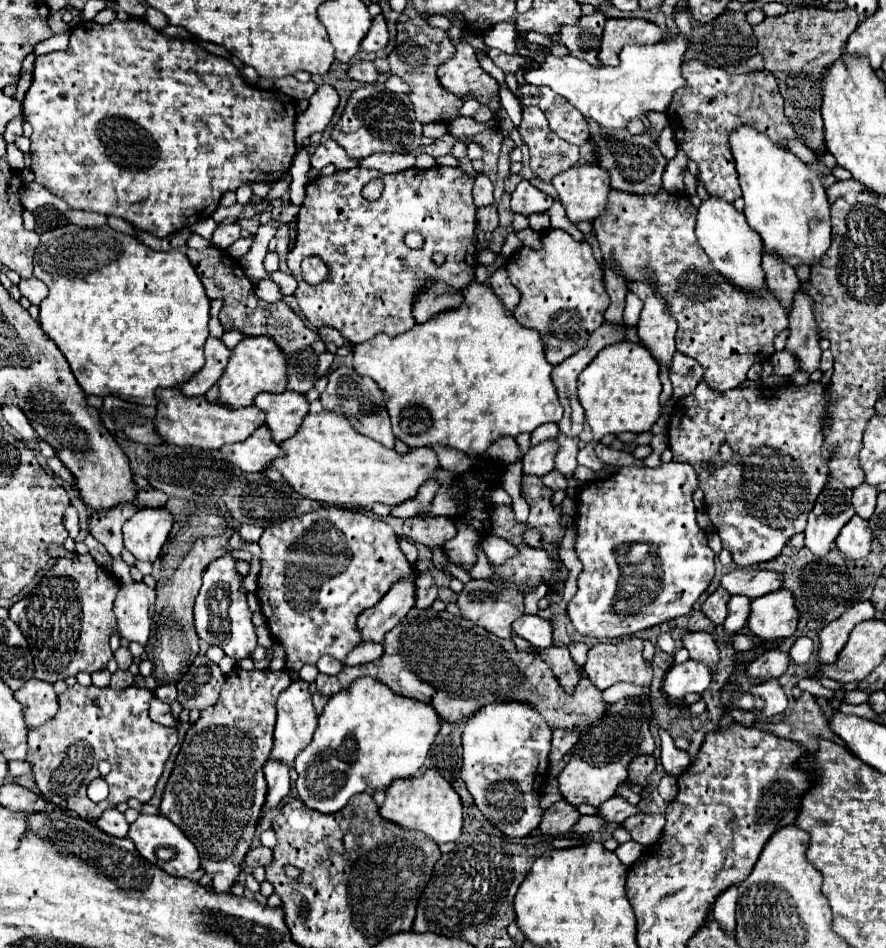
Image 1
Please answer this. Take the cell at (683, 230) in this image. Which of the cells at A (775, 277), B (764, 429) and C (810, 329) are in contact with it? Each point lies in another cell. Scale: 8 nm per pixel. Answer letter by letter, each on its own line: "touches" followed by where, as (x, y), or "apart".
A: touches (776, 297)
B: touches (720, 391)
C: touches (787, 319)

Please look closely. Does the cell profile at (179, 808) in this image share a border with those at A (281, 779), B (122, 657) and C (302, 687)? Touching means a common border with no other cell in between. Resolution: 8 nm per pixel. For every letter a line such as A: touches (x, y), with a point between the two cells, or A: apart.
A: touches (267, 786)
B: apart
C: touches (275, 716)

